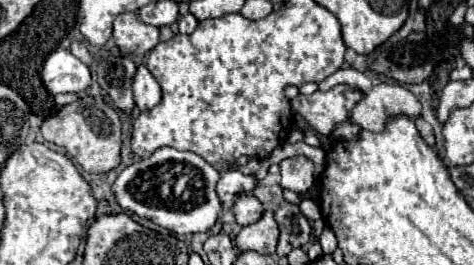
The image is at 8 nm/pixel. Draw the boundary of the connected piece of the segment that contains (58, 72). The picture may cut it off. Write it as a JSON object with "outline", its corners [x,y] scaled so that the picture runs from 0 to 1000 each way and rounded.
{"outline":[[[120,181],[91,242],[86,294],[108,355],[171,347],[192,325],[192,264],[146,189]]]}

